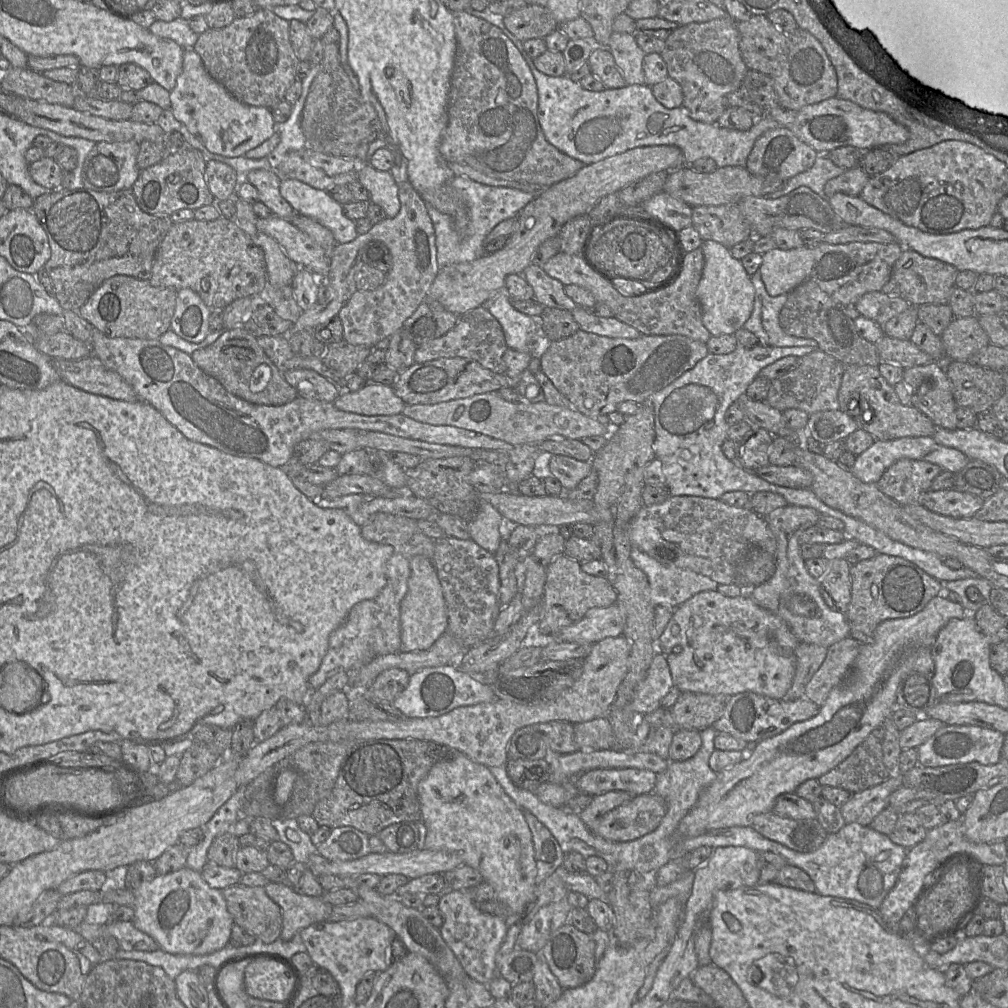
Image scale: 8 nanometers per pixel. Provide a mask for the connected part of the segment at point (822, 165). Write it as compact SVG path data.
M827 153L817 156L813 166L784 182L783 186L765 195L769 199L777 199L789 194L799 187L808 187L818 195L824 195L824 186L831 180L842 174L846 169L836 166L828 157Z

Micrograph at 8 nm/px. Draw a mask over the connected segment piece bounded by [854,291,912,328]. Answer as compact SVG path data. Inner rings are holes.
M882 291L864 294L854 305L861 316L883 325L912 306L900 296L888 296Z

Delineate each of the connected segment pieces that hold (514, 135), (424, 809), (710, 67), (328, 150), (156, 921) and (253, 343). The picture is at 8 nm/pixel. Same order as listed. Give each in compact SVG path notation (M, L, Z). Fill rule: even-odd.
M466 11L452 12L456 54L448 94L448 124L439 147L447 162L467 165L492 177L552 186L572 177L585 164L547 142L538 120L535 79L514 44L489 22Z
M463 753L443 759L434 764L419 783L418 798L422 820L427 829L425 848L457 854L463 864L476 869L482 875L484 881L493 887L497 899L512 914L522 914L534 900L536 890L537 871L532 835L522 809L507 795L489 768Z
M725 16L707 22L680 25L664 40L660 56L666 64L668 77L680 85L682 106L696 121L717 124L726 109L725 96L742 86L748 72L739 49L736 23Z
M334 26L322 37L324 56L320 71L311 83L301 112L301 128L307 139L307 147L312 150L342 158L356 158L357 148L361 144L371 144L377 138L384 138L381 122L375 108L363 98L360 89L355 89L340 63L340 36Z
M184 867L144 881L133 892L133 924L153 938L161 950L178 955L207 955L228 945L233 918L222 890L211 888L201 872Z
M243 326L222 330L221 336L213 344L194 351L191 357L202 371L215 378L228 392L252 404L280 406L299 397L297 390L285 380L283 373L258 344L257 338Z

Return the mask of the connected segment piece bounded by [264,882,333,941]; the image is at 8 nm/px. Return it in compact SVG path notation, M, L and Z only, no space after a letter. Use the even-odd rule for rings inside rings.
M270 882L264 888L282 910L280 938L283 941L290 941L302 929L312 924L329 921L333 906L322 897L298 894L289 884Z

